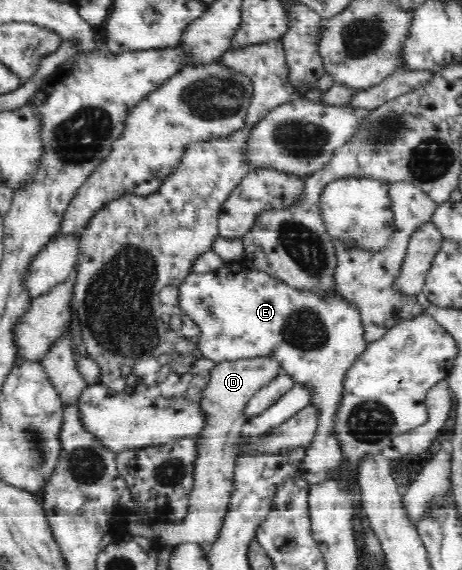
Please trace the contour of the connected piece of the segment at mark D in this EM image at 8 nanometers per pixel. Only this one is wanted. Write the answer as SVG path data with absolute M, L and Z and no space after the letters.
M269 357L216 362L203 390L203 399L200 401L207 423L201 434L195 435L197 459L195 459L194 484L189 494L189 507L185 519L181 523L168 525L145 524L138 514L130 514L125 516L124 520L131 536L138 535L170 547L176 547L182 543L209 546L216 542L224 527L225 515L228 515L229 499L232 499L236 491L236 487L233 486L233 469L235 469L235 457L237 457L237 439L241 436L242 427L245 425L245 406L257 391L275 379L280 368L278 362Z

